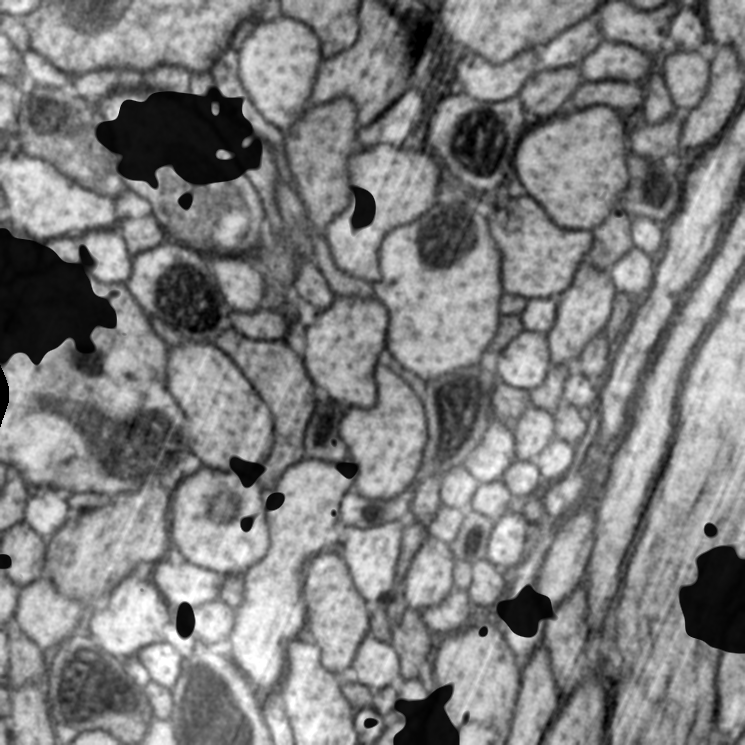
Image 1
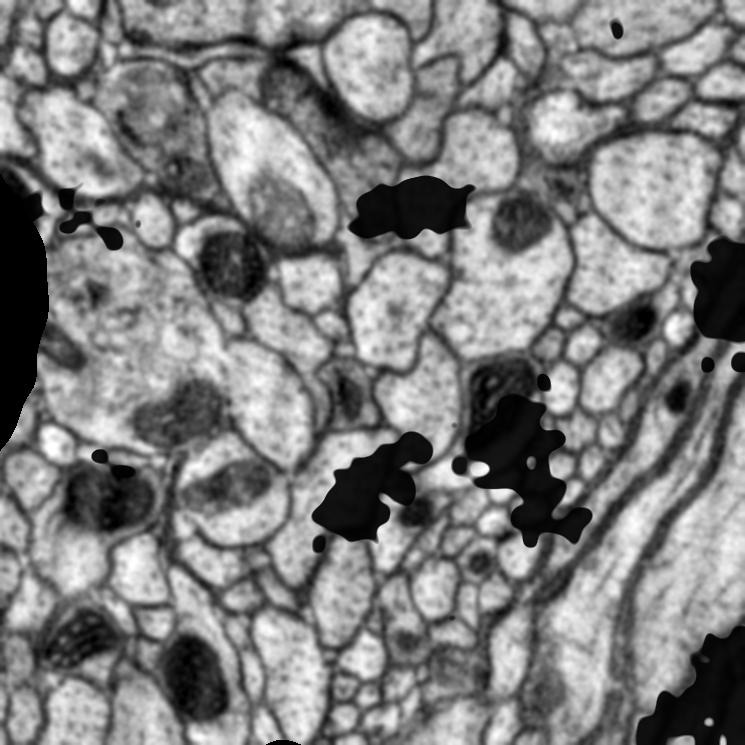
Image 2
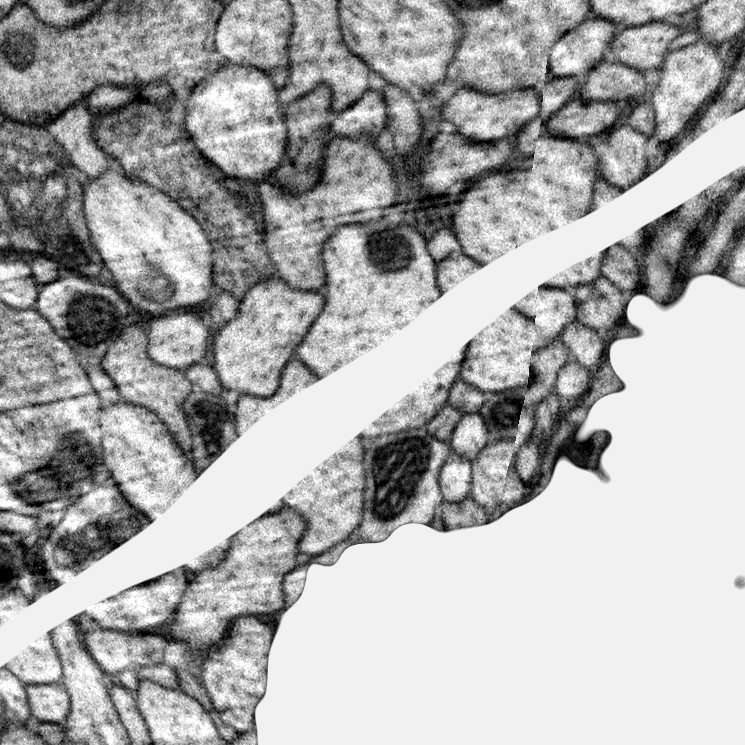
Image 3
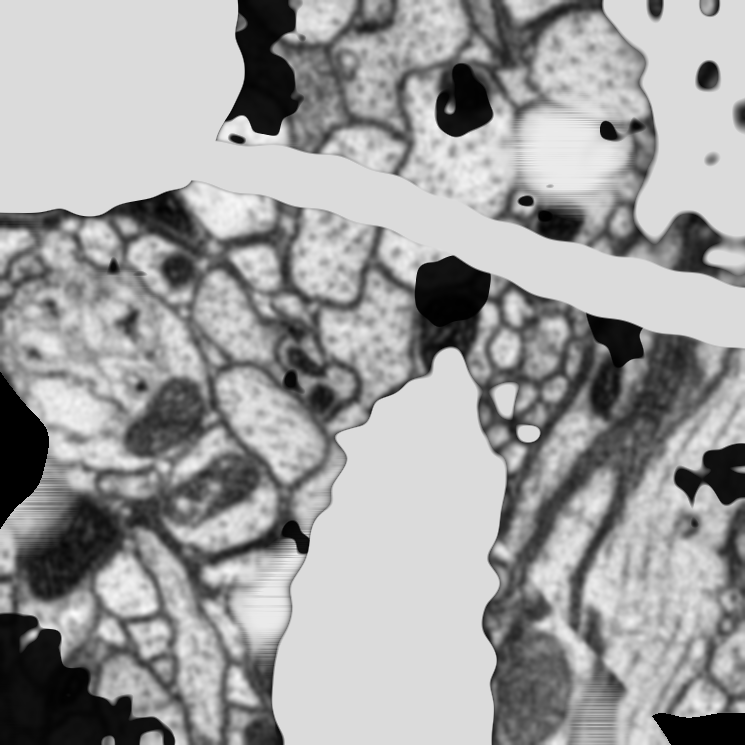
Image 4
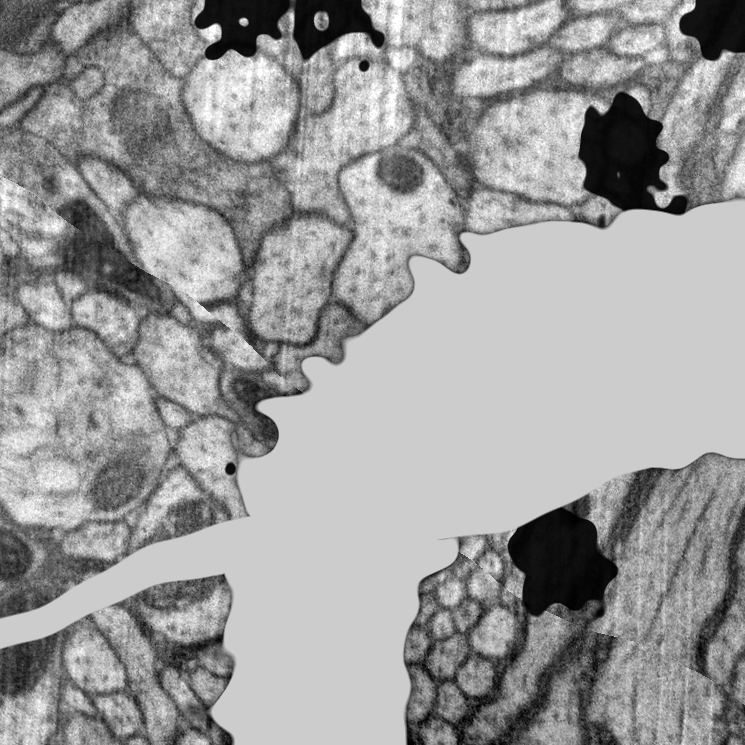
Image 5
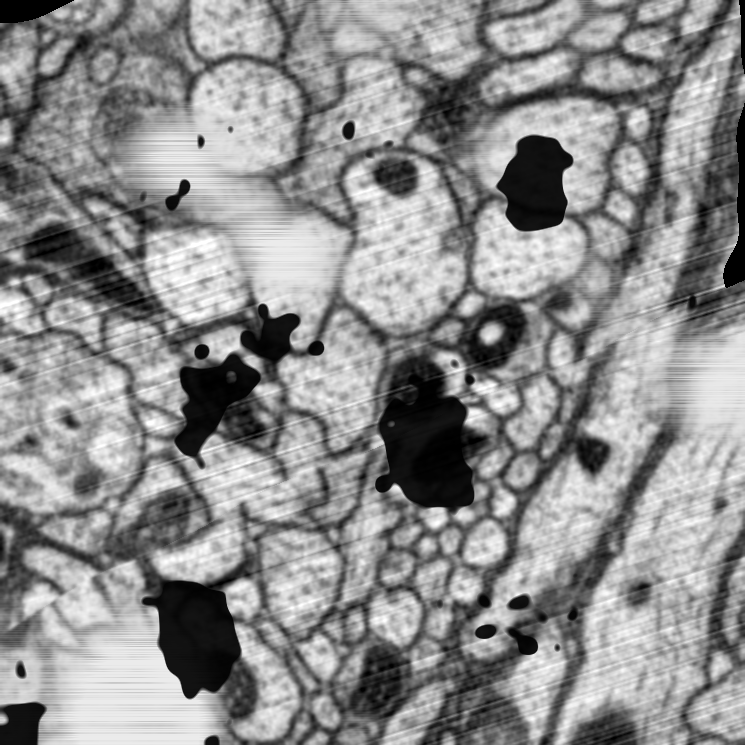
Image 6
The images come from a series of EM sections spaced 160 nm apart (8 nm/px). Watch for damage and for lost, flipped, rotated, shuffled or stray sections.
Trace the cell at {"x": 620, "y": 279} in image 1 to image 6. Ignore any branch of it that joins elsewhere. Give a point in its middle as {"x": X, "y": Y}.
{"x": 563, "y": 352}

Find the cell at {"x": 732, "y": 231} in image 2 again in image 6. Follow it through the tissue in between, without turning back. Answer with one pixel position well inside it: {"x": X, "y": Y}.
{"x": 610, "y": 241}

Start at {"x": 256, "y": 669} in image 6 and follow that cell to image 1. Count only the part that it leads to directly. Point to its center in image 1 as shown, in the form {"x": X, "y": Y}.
{"x": 324, "y": 726}

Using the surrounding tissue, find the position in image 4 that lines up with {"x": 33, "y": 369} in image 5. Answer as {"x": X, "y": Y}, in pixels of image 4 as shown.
{"x": 83, "y": 307}

